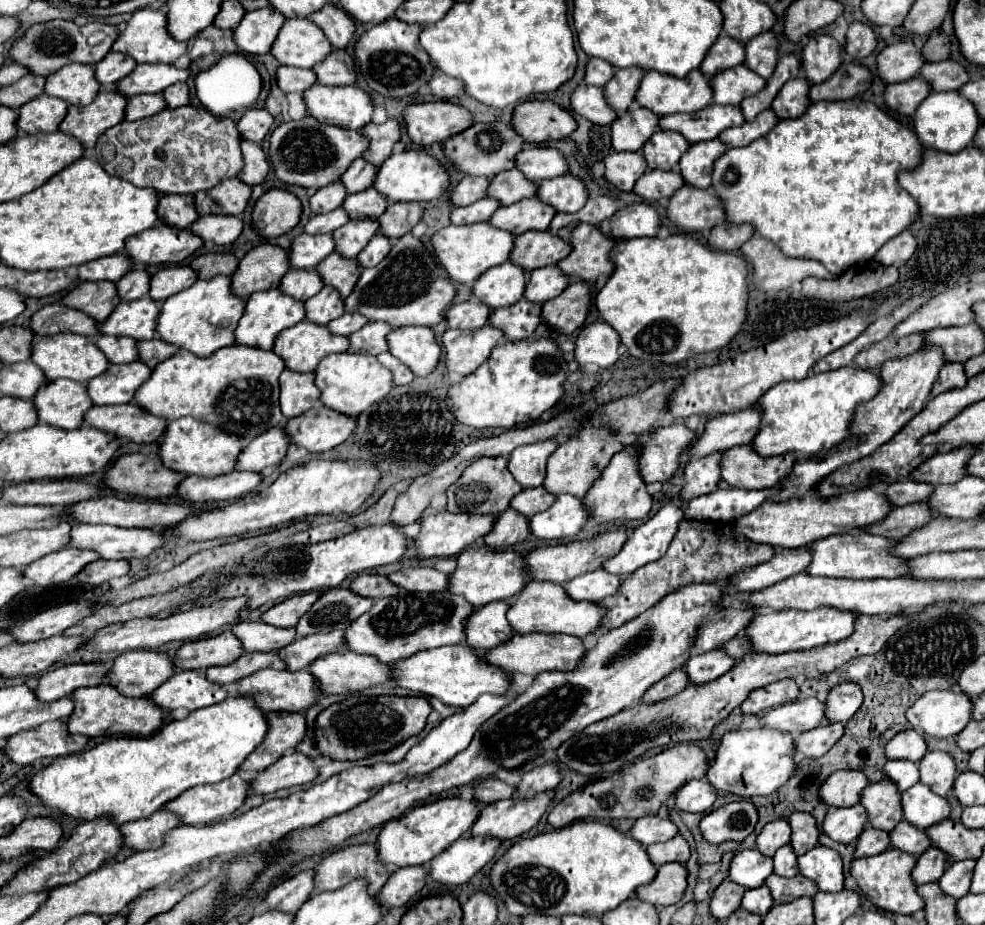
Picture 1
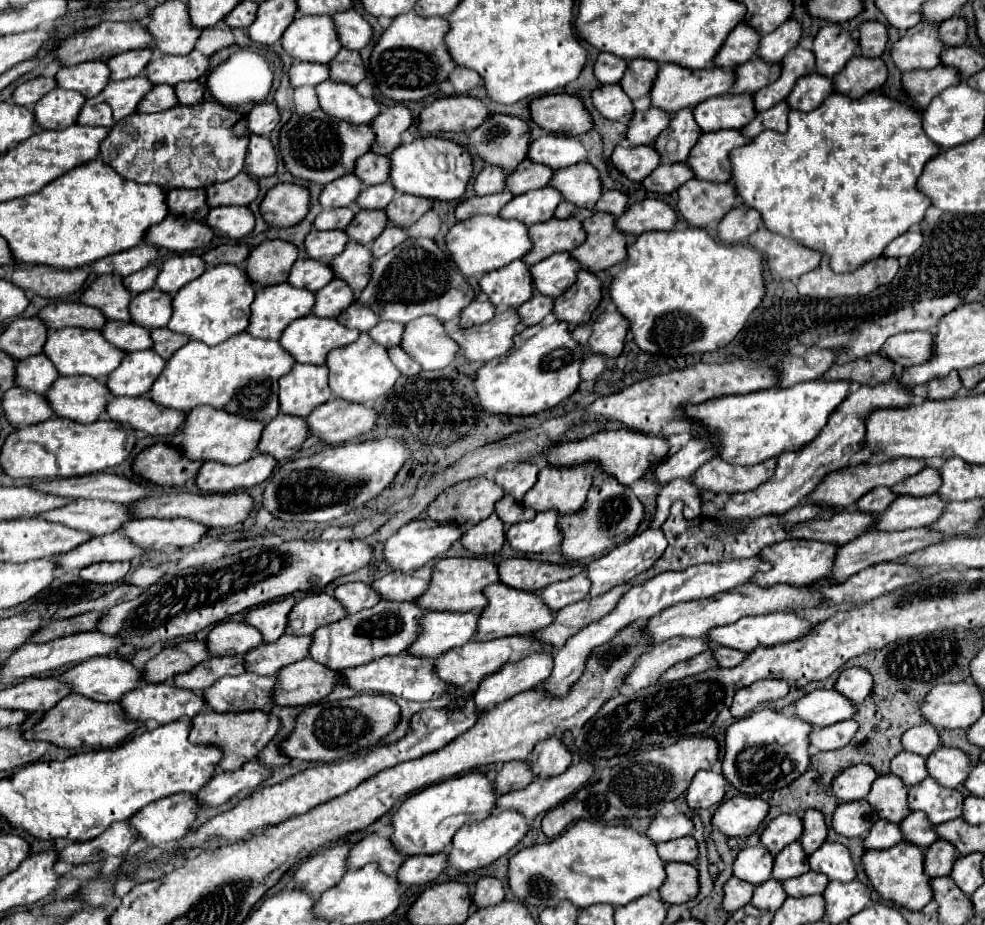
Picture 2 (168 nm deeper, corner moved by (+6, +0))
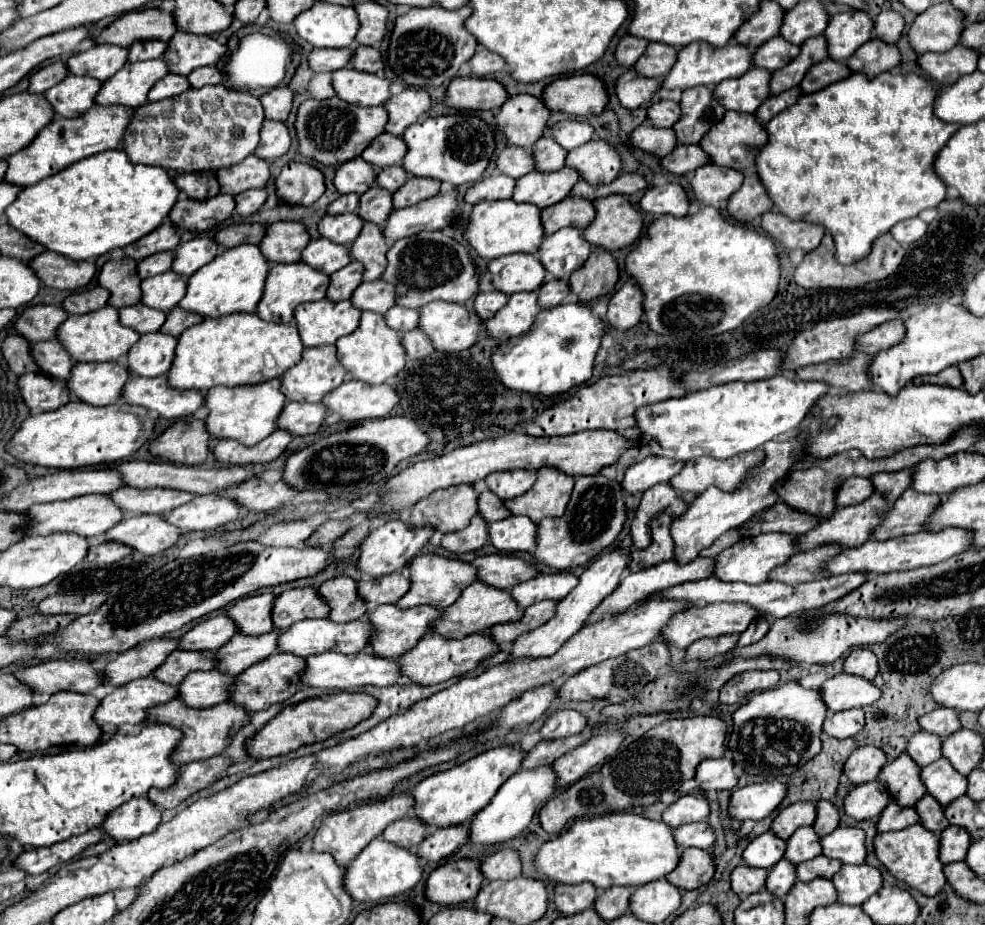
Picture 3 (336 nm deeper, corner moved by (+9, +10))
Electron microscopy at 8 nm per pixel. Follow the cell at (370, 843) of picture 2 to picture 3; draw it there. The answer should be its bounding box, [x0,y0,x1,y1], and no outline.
[381,816,427,850]

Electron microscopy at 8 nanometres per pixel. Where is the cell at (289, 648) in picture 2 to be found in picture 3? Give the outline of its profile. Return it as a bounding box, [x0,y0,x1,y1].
[215,628,281,676]

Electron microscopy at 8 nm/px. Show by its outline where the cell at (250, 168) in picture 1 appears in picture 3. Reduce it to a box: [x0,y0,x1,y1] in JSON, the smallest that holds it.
[255,120,291,160]

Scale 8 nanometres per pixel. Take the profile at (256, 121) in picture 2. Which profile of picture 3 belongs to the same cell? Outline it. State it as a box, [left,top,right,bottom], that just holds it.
[261,86,295,120]

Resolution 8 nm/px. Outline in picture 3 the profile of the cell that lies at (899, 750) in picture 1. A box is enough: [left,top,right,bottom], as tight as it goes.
[919,706,961,738]

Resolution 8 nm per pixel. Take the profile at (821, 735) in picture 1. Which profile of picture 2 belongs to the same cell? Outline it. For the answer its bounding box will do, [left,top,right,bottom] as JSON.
[810,720,856,750]

